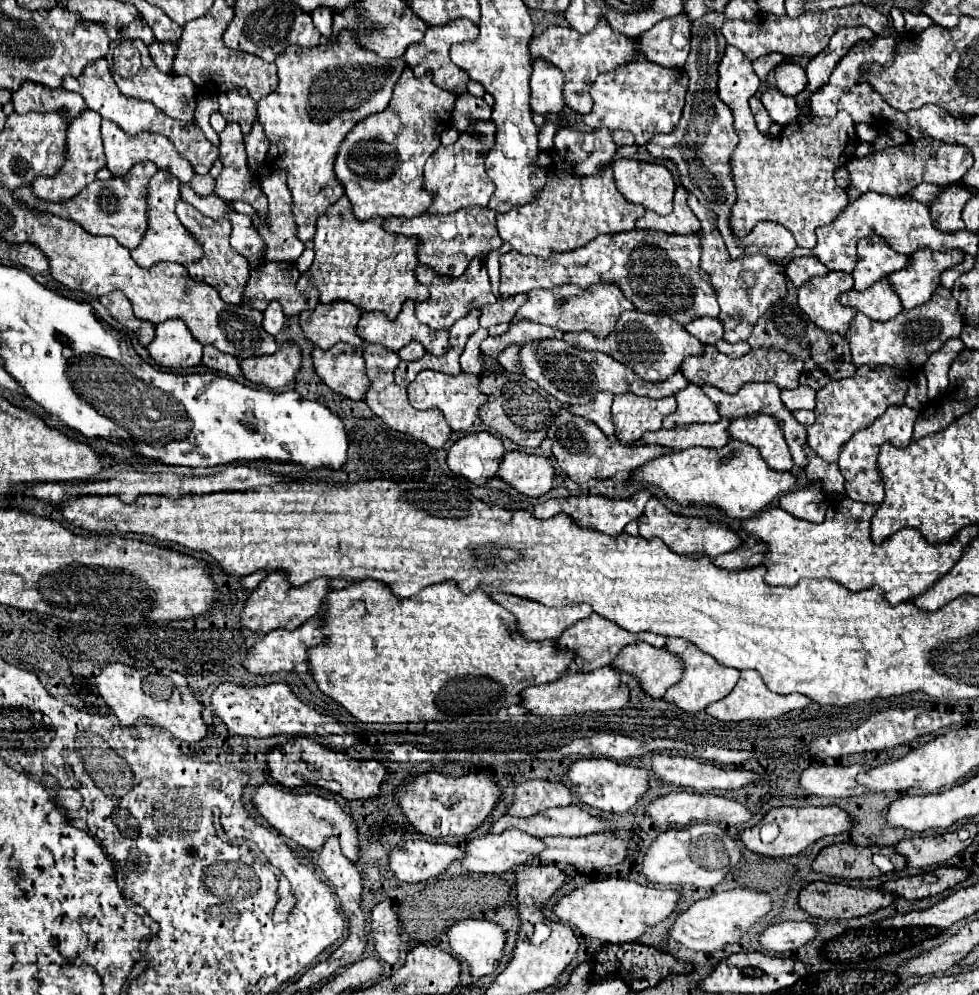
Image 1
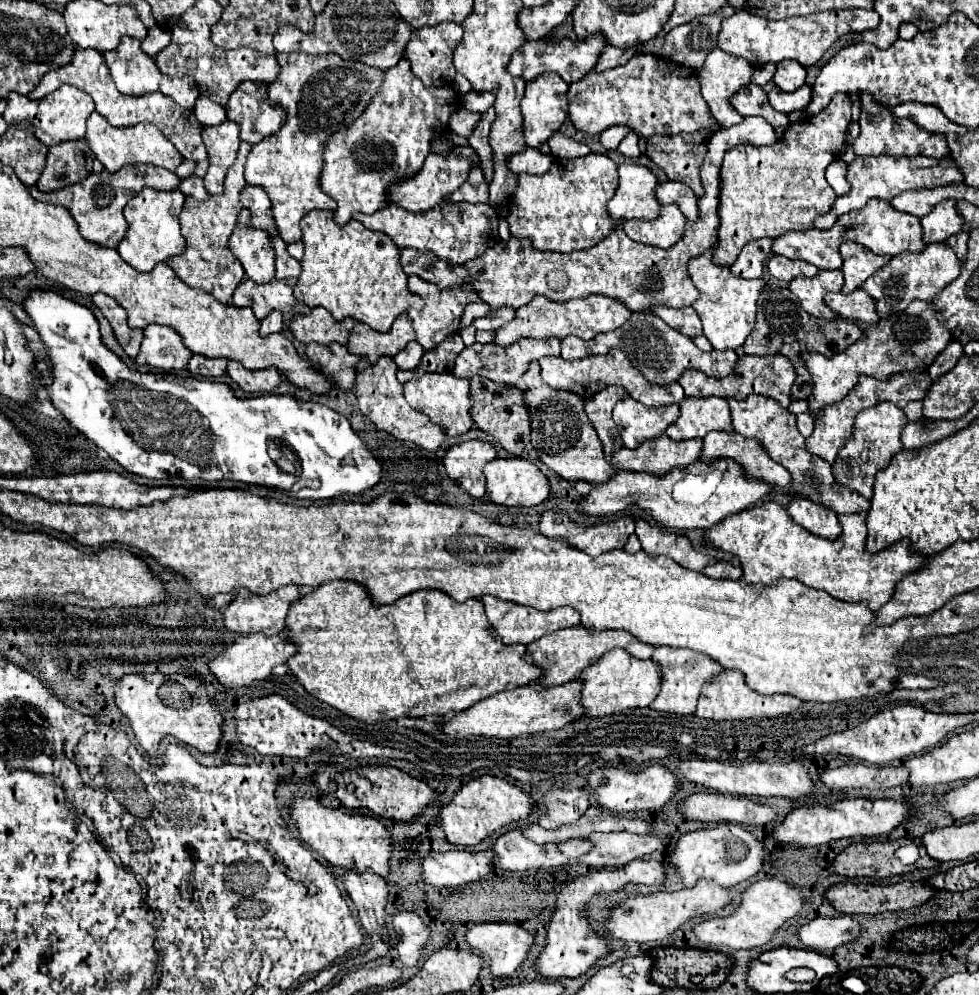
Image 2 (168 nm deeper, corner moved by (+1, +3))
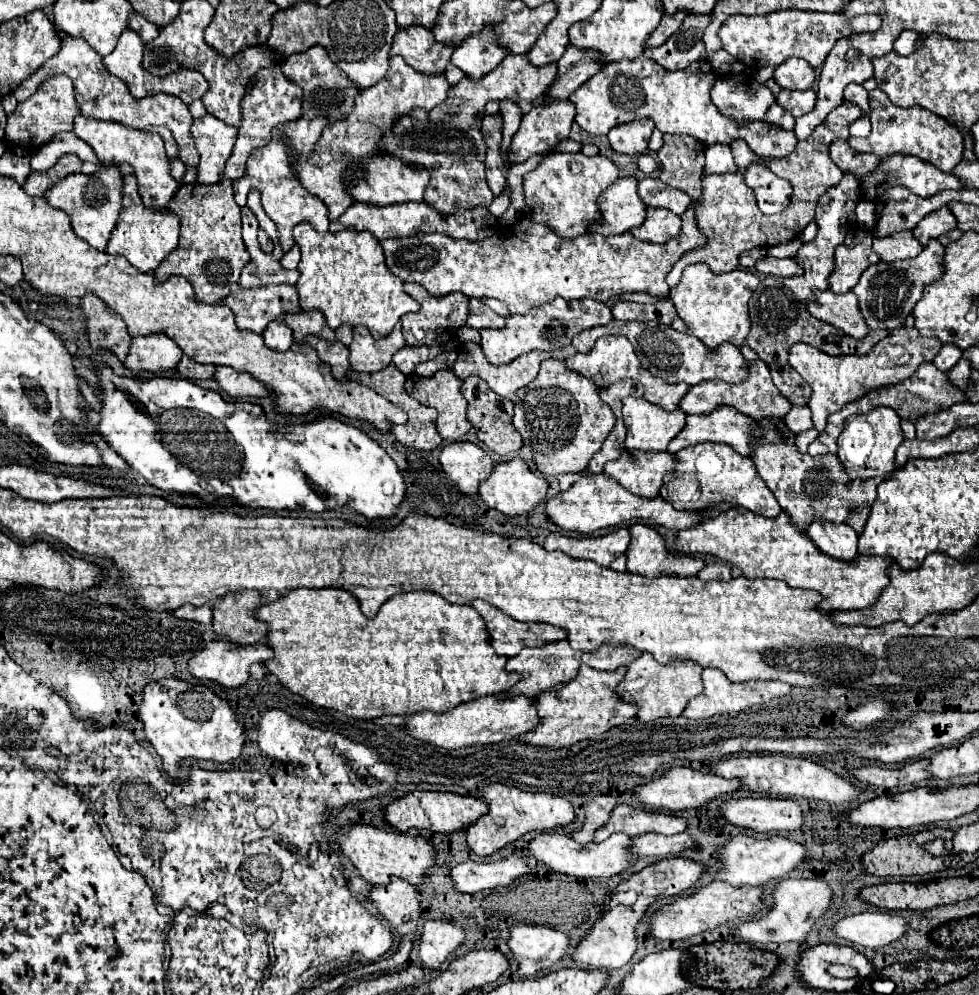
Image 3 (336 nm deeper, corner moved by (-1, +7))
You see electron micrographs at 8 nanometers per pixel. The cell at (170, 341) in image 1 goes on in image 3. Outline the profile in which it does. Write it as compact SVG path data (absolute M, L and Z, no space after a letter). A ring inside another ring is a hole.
M159 332L159 334L133 338L125 366L133 372L137 370L165 372L175 368L181 356L183 356L181 348L177 348L177 344L169 336Z

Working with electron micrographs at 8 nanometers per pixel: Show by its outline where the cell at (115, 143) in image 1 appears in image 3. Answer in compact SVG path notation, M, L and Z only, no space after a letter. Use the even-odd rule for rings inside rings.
M81 114L75 118L75 134L95 150L101 164L105 164L105 162L107 164L125 162L125 164L133 166L145 206L163 208L173 198L173 192L177 192L179 184L171 176L169 158L165 154L163 138L159 134L135 130L135 128L129 128L129 126L123 126L123 124L117 124L117 122L93 120L93 118L87 118L87 116L81 116Z

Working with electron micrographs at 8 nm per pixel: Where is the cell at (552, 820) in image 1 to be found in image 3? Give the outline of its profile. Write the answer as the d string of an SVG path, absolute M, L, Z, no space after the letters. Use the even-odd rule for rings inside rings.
M619 804L617 810L613 810L613 816L609 816L609 824L603 824L593 834L595 842L605 840L605 836L613 832L623 832L627 836L637 836L643 832L657 832L657 834L679 834L685 830L685 820L677 818L673 814L665 812L653 812L645 808L633 808Z

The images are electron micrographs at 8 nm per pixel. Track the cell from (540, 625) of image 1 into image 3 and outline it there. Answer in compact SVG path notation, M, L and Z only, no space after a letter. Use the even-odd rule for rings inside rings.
M475 600L473 608L481 614L491 634L491 646L501 656L515 656L525 646L541 646L551 640L565 638L565 628L553 628L549 624L521 624L511 616L505 616L493 604L485 604L483 600Z

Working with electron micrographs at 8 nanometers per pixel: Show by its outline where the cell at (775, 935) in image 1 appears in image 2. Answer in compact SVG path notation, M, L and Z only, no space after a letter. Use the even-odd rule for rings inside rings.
M819 916L799 928L801 942L817 952L833 950L837 946L855 942L859 934L861 934L861 926L853 916L837 916L837 918Z

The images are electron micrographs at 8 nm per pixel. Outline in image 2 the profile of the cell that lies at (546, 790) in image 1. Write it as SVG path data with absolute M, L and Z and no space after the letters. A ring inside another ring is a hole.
M553 788L543 794L547 802L547 814L541 816L539 824L547 830L557 830L559 826L577 822L591 806L587 790L559 790Z

